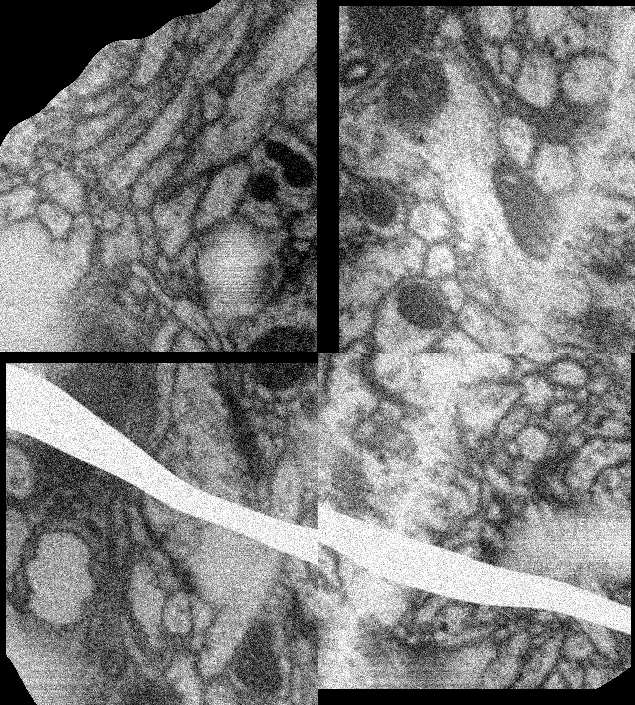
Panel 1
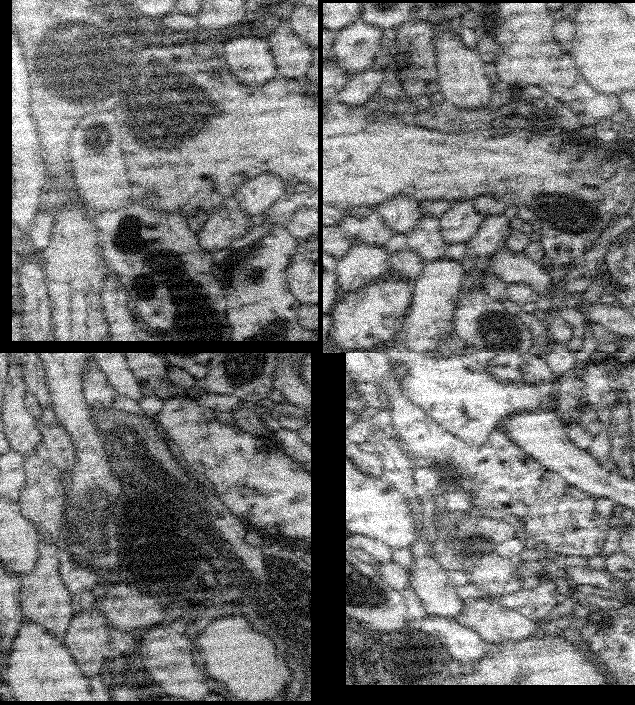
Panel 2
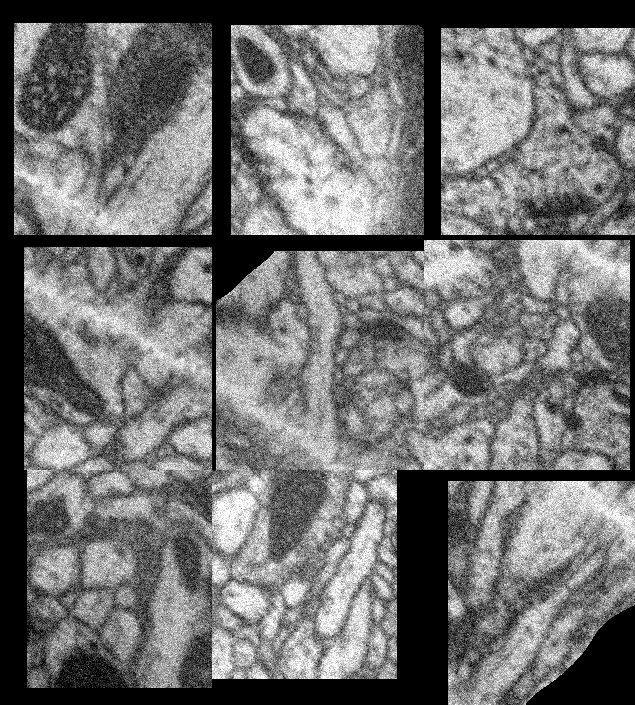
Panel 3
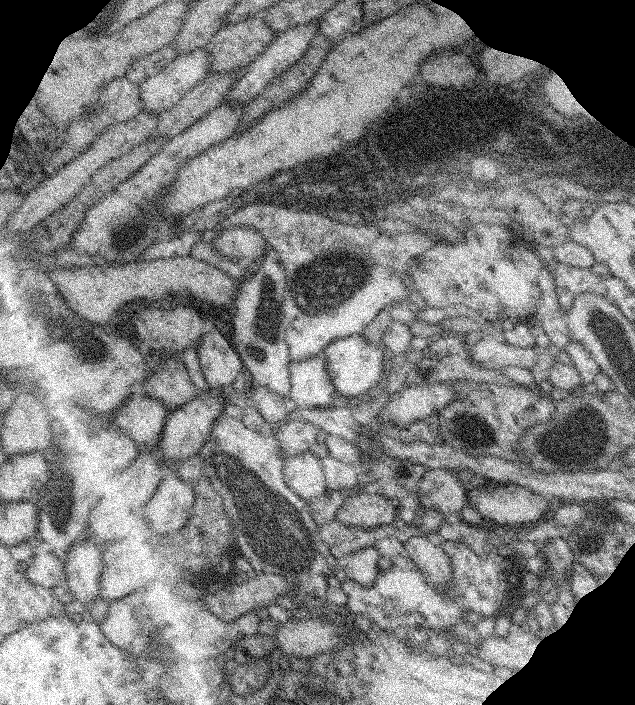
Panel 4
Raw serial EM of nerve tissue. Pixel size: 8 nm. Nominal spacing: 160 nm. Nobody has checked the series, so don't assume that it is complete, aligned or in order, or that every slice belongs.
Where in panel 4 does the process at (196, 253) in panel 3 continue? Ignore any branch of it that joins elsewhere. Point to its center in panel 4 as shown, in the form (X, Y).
(356, 365)

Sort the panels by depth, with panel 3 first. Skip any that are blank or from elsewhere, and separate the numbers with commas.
3, 4, 2, 1

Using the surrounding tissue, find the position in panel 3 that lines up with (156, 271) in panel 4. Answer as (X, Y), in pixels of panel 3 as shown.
(487, 504)

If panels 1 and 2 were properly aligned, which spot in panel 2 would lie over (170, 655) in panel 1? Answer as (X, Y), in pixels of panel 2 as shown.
(399, 599)

